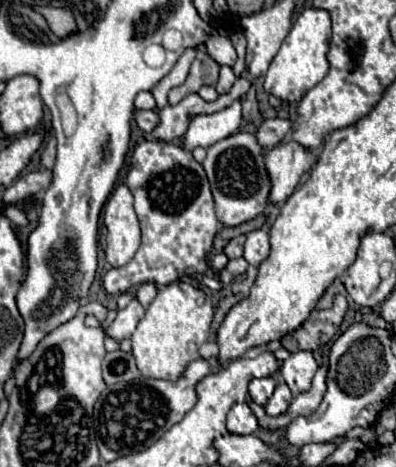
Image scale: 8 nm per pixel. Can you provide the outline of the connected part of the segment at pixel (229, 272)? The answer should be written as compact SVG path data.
M241 257L241 259L233 259L233 261L229 261L229 263L225 265L225 269L219 271L219 279L221 279L221 283L223 283L223 285L229 285L229 279L233 279L233 277L245 273L247 267L249 267L249 263L247 263L243 257Z

